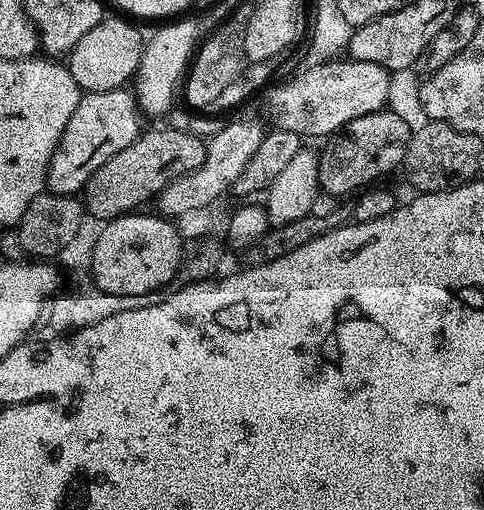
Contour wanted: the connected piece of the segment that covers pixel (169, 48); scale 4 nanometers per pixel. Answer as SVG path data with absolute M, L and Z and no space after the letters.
M183 17L181 20L170 20L162 26L154 35L145 39L142 47L142 59L138 65L138 72L132 79L132 90L136 95L138 109L143 115L150 118L158 118L166 114L174 106L174 97L179 97L180 87L188 73L188 67L196 53L196 47L200 42L197 21Z

